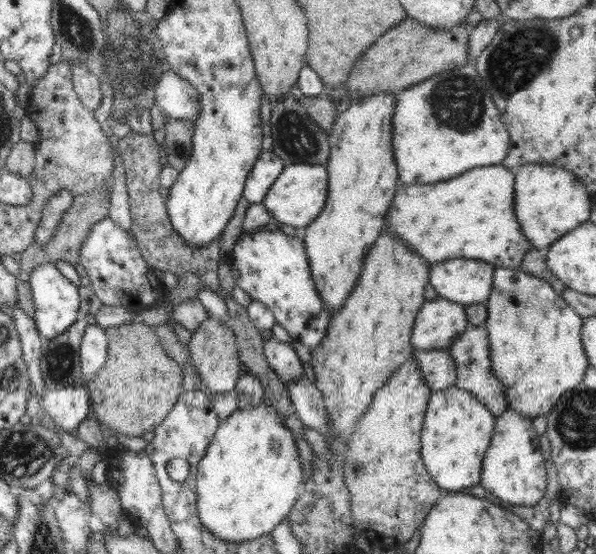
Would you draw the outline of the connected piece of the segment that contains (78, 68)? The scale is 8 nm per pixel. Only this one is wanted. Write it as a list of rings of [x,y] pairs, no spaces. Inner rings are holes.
[[[82,62],[73,63],[70,66],[72,83],[81,103],[89,110],[97,109],[104,98],[104,92],[100,87],[100,80],[93,74],[89,67]]]

